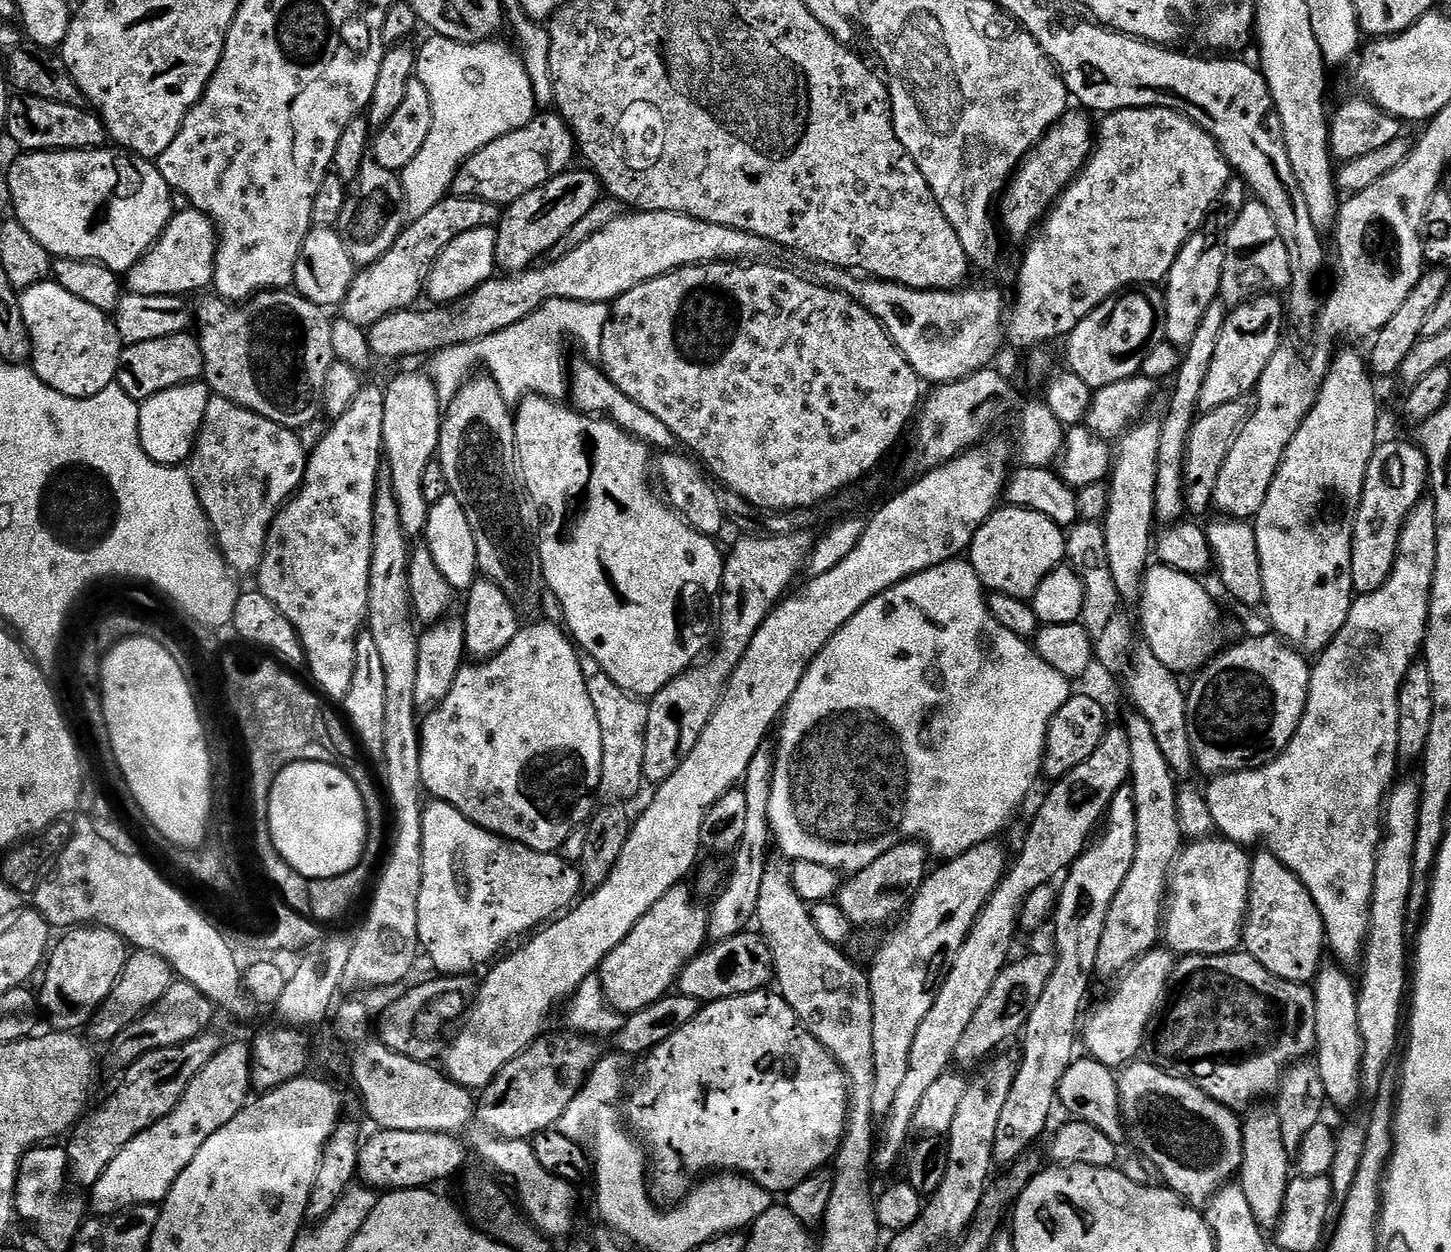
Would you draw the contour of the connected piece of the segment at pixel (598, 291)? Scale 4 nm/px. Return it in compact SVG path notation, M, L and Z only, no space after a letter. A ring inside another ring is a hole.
M628 210L564 258L545 263L545 268L533 266L525 272L497 274L451 306L428 306L425 312L405 310L386 314L386 318L367 329L370 350L377 361L400 360L403 356L427 357L443 348L498 334L498 330L522 322L522 318L534 314L551 300L608 304L626 294L626 290L634 290L634 286L642 286L642 282L679 268L717 262L764 262L775 252L778 246L774 242L746 230L702 222L679 212Z

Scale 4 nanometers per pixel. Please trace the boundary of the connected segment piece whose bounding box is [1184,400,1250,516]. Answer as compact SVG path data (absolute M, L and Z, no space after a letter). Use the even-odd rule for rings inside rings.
M1235 400L1217 408L1209 408L1195 417L1184 458L1184 506L1189 513L1192 511L1194 515L1200 516L1213 505L1212 494L1222 470L1222 462L1226 462L1226 454L1230 454L1230 446L1240 433L1240 427L1247 420L1249 411L1249 405Z

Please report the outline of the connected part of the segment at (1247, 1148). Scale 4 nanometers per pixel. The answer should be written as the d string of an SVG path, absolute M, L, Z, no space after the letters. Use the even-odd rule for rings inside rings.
M1253 1107L1247 1113L1249 1114L1248 1120L1246 1116L1242 1124L1244 1145L1242 1146L1238 1183L1246 1202L1249 1203L1252 1215L1257 1221L1264 1222L1267 1216L1275 1217L1282 1210L1284 1192L1290 1181L1290 1174L1288 1174L1290 1156L1283 1146L1279 1116L1271 1107L1255 1108Z

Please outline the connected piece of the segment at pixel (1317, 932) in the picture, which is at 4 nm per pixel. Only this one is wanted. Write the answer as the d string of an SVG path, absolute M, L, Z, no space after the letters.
M1267 850L1257 851L1252 856L1252 873L1248 890L1248 913L1244 921L1242 937L1243 951L1255 958L1259 964L1279 980L1289 980L1295 984L1308 984L1322 966L1320 954L1326 946L1324 923L1320 912L1314 906L1310 894L1302 882L1292 873L1274 853Z

